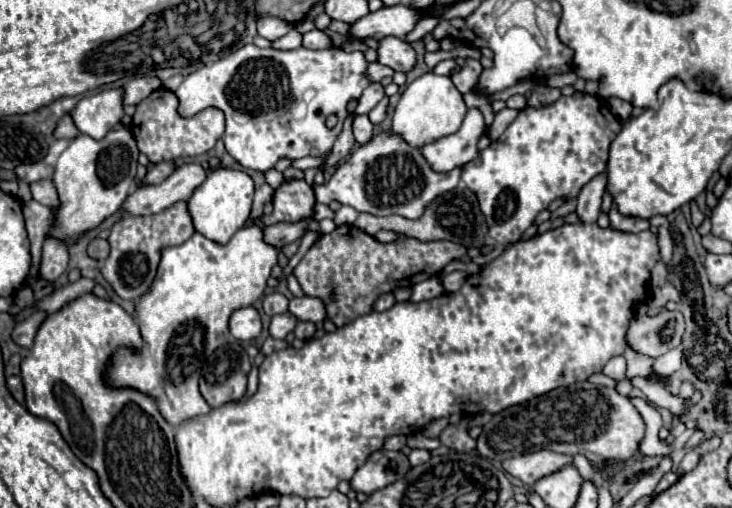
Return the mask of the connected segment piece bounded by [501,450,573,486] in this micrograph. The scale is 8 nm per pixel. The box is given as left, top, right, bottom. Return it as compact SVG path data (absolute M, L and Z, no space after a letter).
M539 450L529 452L511 460L503 460L503 470L515 478L519 478L525 486L533 486L539 478L563 468L565 464L571 464L571 456L555 454L551 450Z

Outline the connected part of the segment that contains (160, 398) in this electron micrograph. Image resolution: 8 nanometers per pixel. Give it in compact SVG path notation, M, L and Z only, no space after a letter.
M259 226L241 228L233 234L233 238L221 246L207 240L201 234L193 234L181 246L165 248L161 254L161 262L157 268L157 276L151 288L135 300L135 320L141 330L143 344L141 348L119 346L105 368L105 382L111 388L135 388L145 396L151 396L157 402L161 416L171 424L179 426L179 422L207 414L211 406L203 400L199 392L199 368L203 366L201 354L211 354L215 348L229 340L229 316L245 306L251 306L265 290L267 278L271 276L271 268L277 264L277 250L263 242L263 232Z

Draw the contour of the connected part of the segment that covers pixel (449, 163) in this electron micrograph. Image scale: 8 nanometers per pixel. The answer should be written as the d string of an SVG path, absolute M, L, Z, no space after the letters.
M471 108L461 128L455 134L423 146L421 152L425 160L431 164L431 170L439 174L451 172L455 168L463 168L469 162L479 164L477 142L485 134L485 130L487 130L487 124L481 110Z

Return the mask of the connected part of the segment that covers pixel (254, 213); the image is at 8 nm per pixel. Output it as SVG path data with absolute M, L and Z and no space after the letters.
M263 184L263 186L255 192L253 208L251 208L251 220L253 220L253 222L263 214L263 204L271 198L271 194L273 194L273 188L271 188L269 184Z

